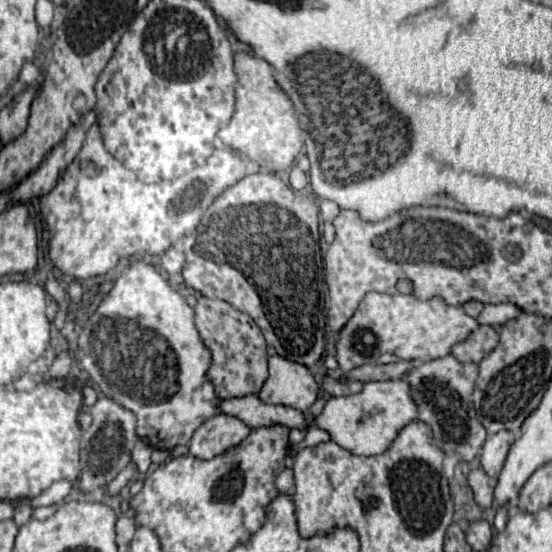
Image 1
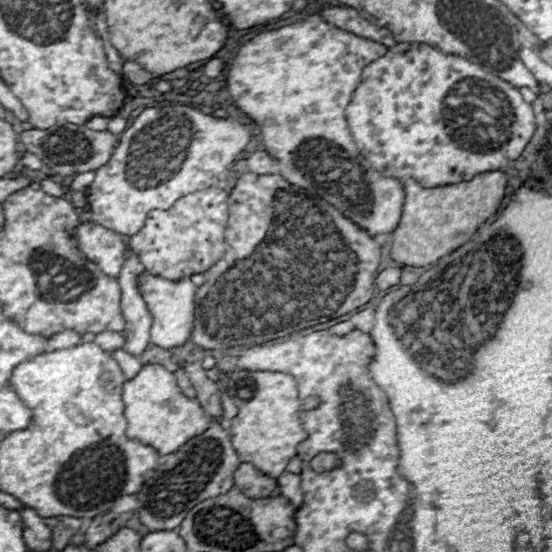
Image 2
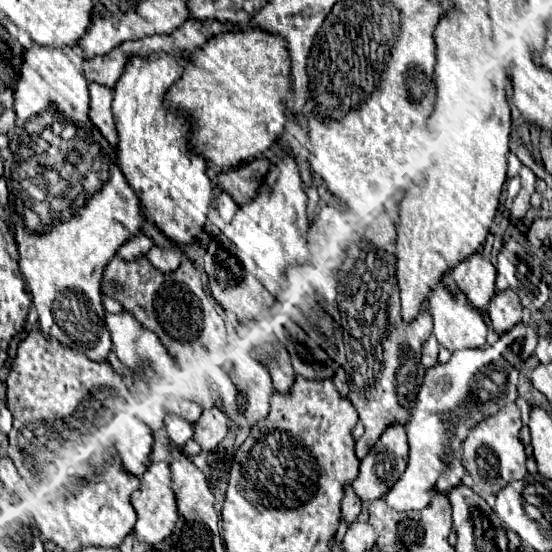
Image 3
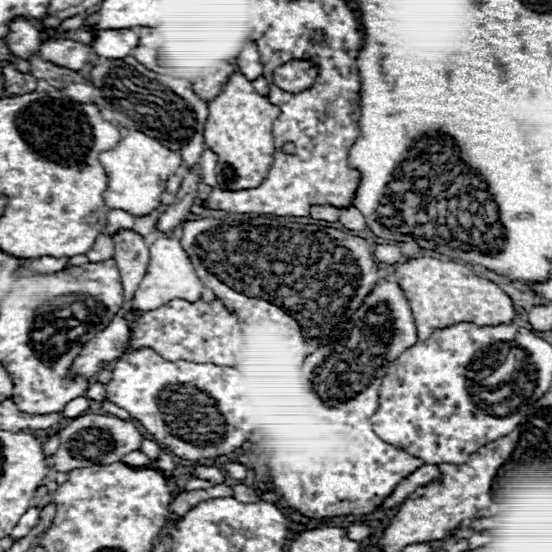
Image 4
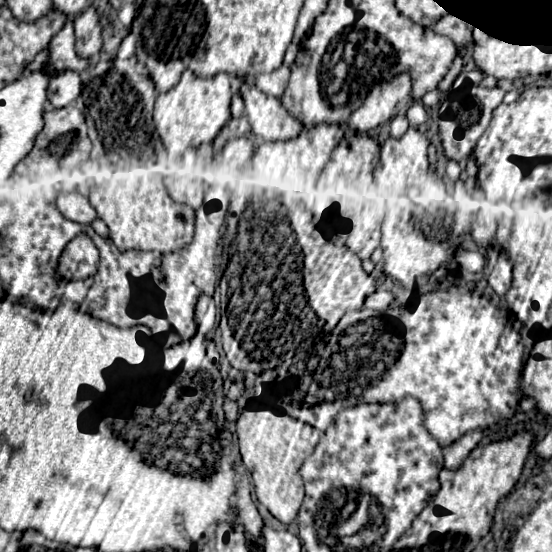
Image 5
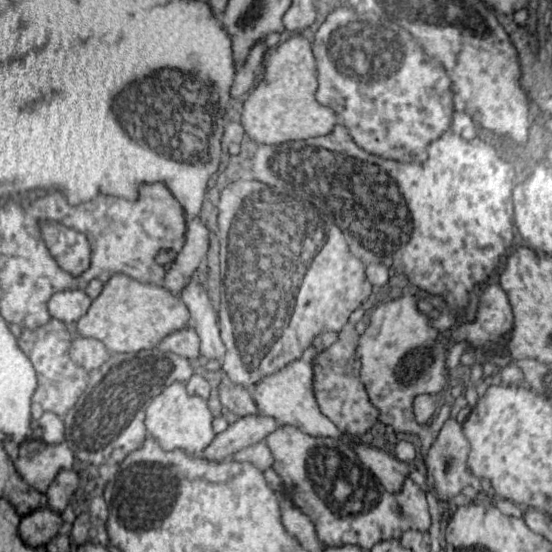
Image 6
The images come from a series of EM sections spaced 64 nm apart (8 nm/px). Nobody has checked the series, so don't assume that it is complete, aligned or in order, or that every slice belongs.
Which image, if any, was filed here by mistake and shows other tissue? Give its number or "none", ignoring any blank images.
3

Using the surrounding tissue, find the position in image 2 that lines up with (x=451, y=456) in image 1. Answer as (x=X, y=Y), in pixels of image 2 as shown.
(x=144, y=502)

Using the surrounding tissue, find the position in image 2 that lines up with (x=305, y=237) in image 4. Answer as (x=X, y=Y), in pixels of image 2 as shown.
(x=313, y=312)

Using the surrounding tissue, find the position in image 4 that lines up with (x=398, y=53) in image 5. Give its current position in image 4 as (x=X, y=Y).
(x=43, y=366)

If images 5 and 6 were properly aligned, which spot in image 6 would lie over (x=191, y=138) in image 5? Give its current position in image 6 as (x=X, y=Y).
(x=187, y=397)

